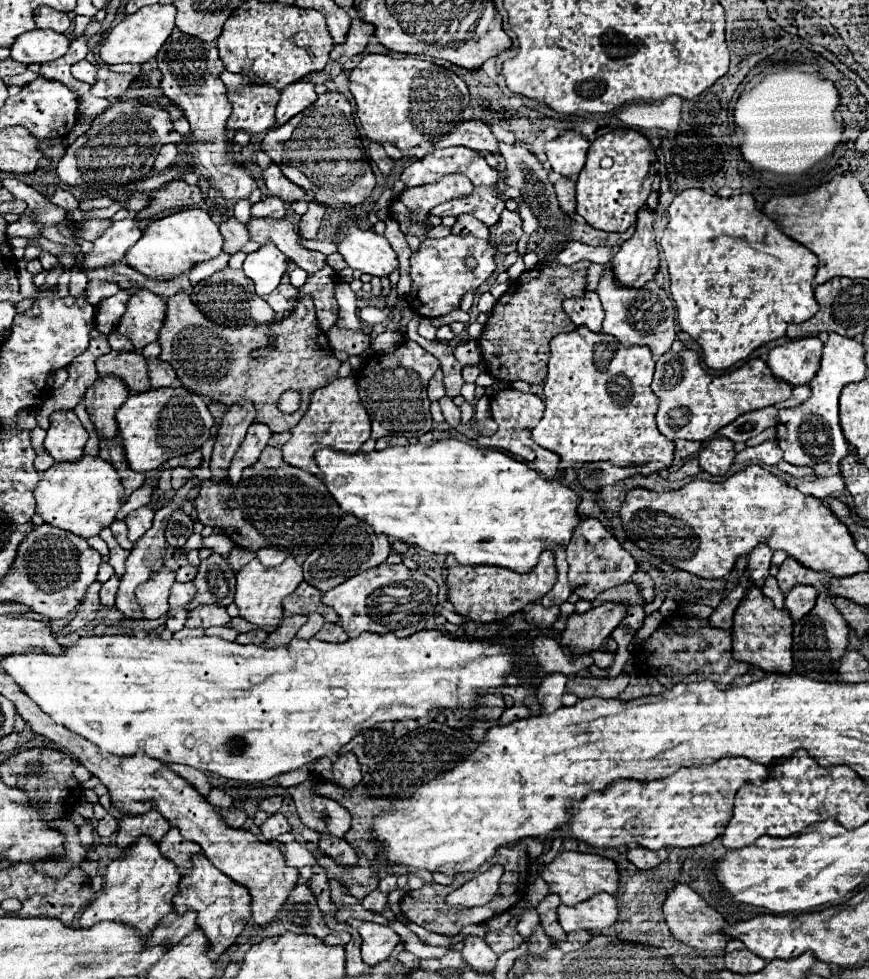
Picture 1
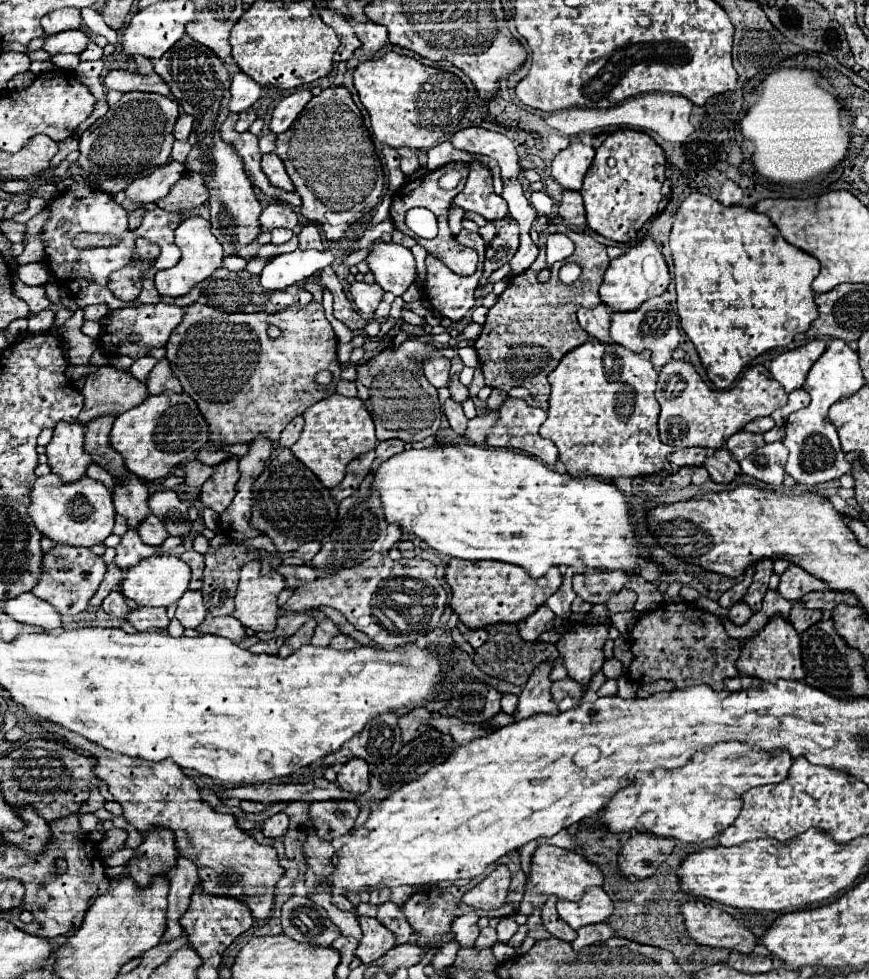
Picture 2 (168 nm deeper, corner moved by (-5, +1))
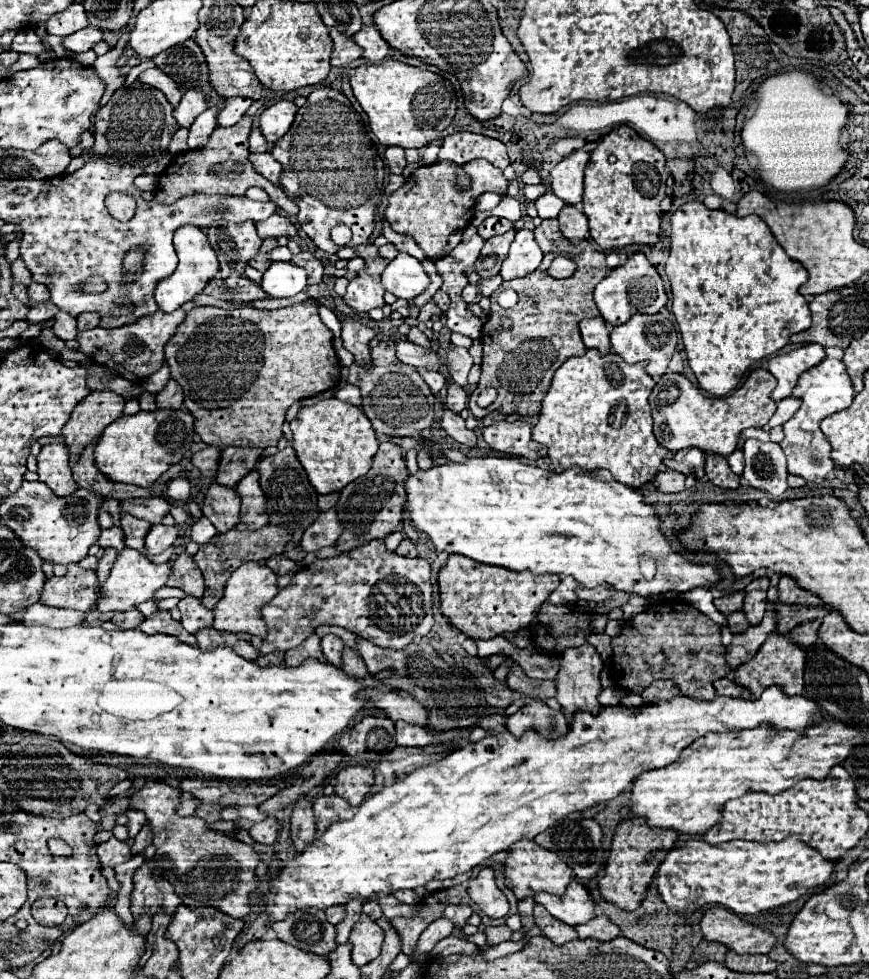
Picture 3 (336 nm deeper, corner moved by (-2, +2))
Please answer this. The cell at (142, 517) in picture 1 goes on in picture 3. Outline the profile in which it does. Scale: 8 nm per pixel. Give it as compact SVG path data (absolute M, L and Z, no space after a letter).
M152 525L150 533L146 535L146 551L148 555L158 555L174 545L178 537L178 527L166 527L166 525Z

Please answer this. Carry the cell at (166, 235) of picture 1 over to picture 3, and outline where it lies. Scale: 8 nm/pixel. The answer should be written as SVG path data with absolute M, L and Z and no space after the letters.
M182 225L178 227L178 231L174 233L174 247L176 247L176 253L178 253L178 267L176 271L162 279L158 285L156 285L156 291L154 291L154 299L158 303L158 307L166 313L178 309L182 303L186 301L192 301L196 293L200 293L206 283L216 275L218 271L218 259L216 259L216 253L206 237L206 233L194 225Z

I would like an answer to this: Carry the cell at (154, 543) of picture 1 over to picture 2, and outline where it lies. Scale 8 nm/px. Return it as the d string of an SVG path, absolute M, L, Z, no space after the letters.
M138 607L129 614L127 620L139 632L167 630L169 626L169 616L163 607Z

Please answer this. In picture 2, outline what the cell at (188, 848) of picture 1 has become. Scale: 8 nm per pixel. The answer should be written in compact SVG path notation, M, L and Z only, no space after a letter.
M177 858L177 866L169 870L169 906L167 906L167 930L165 942L171 942L183 934L179 918L189 906L189 898L199 882L197 866L187 858Z

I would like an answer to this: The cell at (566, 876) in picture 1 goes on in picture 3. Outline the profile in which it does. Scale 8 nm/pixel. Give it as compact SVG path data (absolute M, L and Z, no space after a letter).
M522 839L518 843L514 843L510 847L510 857L504 861L506 865L506 885L514 891L516 899L526 899L526 897L534 897L540 891L552 893L552 895L562 895L566 891L566 885L570 881L574 881L572 869L560 861L560 857L548 849L542 849L536 841L530 839Z

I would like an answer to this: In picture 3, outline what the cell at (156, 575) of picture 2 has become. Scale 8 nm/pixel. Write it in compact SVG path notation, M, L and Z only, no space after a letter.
M124 549L118 553L118 559L110 571L110 577L100 587L100 599L98 609L100 611L128 611L134 609L138 603L144 603L154 597L158 589L166 585L166 581L172 577L172 563L152 563L144 553L138 553L134 549Z

